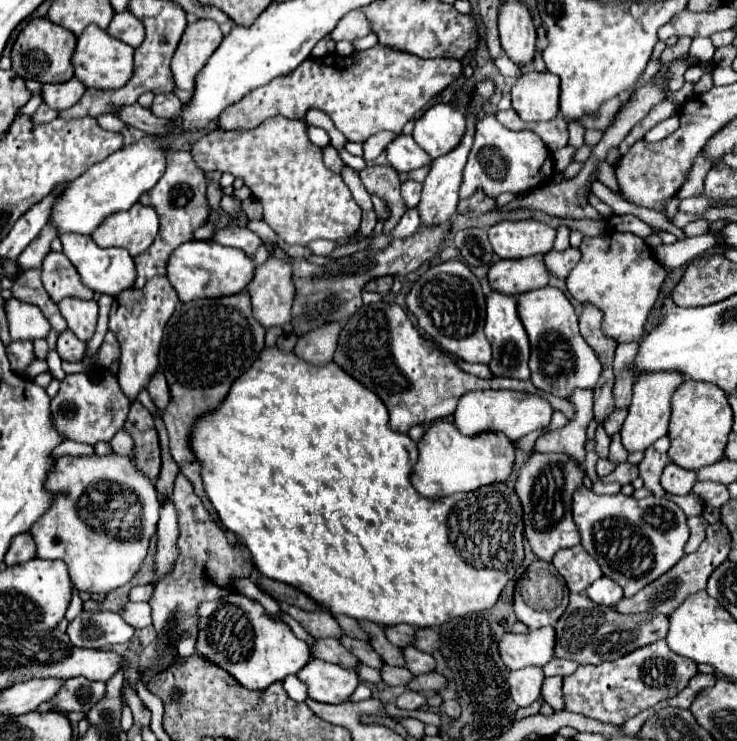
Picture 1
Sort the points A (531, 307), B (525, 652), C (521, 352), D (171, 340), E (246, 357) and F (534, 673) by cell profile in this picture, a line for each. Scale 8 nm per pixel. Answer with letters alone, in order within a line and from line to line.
A
B
C
D E
F

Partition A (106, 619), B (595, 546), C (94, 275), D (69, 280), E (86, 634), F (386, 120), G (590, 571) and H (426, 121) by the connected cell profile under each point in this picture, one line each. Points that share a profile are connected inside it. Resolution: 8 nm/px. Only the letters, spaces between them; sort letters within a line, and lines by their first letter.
A E
B
C
D
F
G
H

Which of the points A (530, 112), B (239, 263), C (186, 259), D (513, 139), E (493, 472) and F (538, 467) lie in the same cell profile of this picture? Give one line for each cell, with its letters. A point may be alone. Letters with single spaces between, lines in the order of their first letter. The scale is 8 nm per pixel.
A
B C
D
E
F

